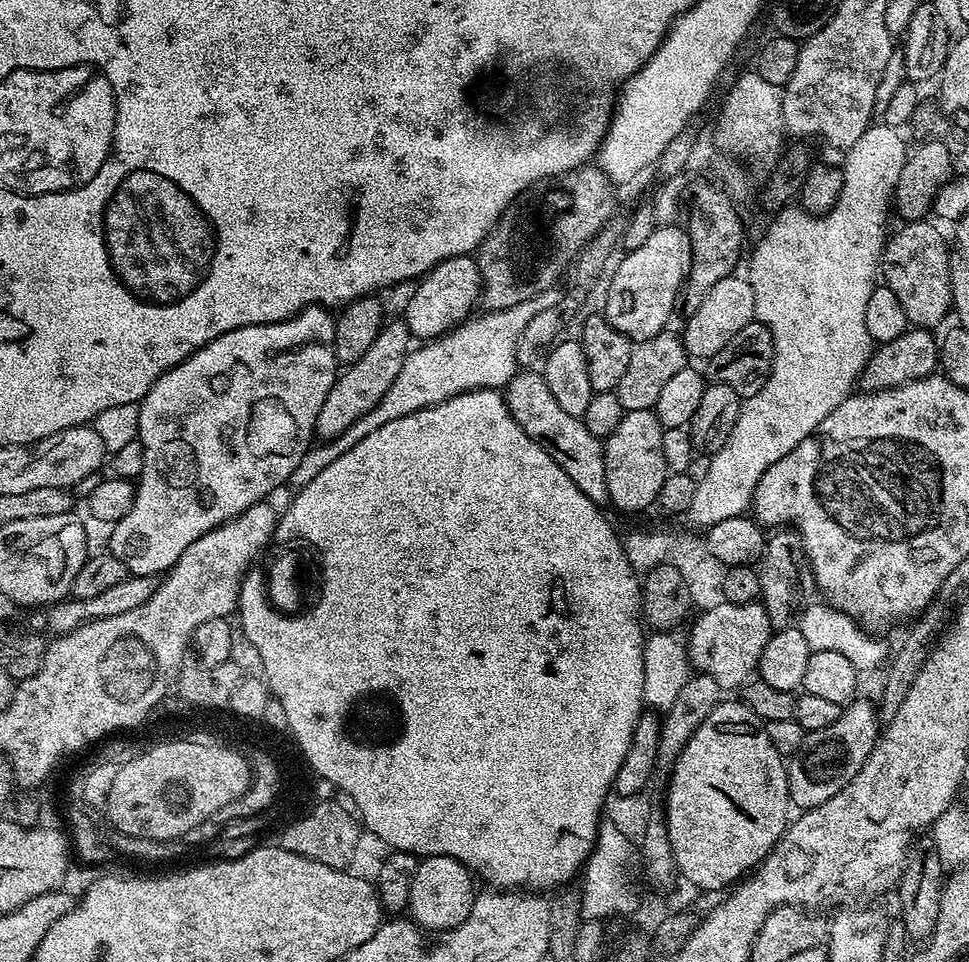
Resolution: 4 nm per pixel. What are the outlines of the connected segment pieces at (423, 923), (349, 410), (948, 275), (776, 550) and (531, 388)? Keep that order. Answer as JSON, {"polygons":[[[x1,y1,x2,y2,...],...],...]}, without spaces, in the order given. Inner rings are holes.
{"polygons":[[[449,856,423,857,417,863,416,873,410,882,407,915,413,924,432,934,458,927,466,922,478,895,477,889,472,889,472,880,473,873,460,860]],[[393,319,381,327,377,337,367,347,366,354,353,364,347,365,337,375,330,394,326,394,326,402,322,402,322,410,318,410,315,435,321,441,331,442,351,424,358,422,362,414,374,410,374,406,382,402,386,390,390,390,390,386,394,386,394,378,398,378,398,370,402,370,402,362,408,357,410,351,408,340,410,341,410,333,407,324,403,319]],[[927,219,901,223,901,228,885,239,879,271,883,283,894,290,898,302,902,302,902,310,906,310,909,325,936,330,953,311,952,261,949,241,944,241,943,234,928,223]],[[794,530,773,531,767,537,762,559,758,564,758,571,760,574,760,600,773,629,793,627,797,623,800,611,811,597,808,595,817,591,816,580,812,576,812,567,808,565,808,558,804,554,800,535]],[[517,371,516,375,508,381,502,395,507,404,514,422,518,422,521,433,529,440,538,442,566,474,570,474,570,482,582,490,597,504,604,506,609,503,606,474,604,473,604,445,597,436,586,430,583,419,574,414,566,414,562,406,558,406,554,394,550,394,550,386,546,386,543,375,539,371]]]}

